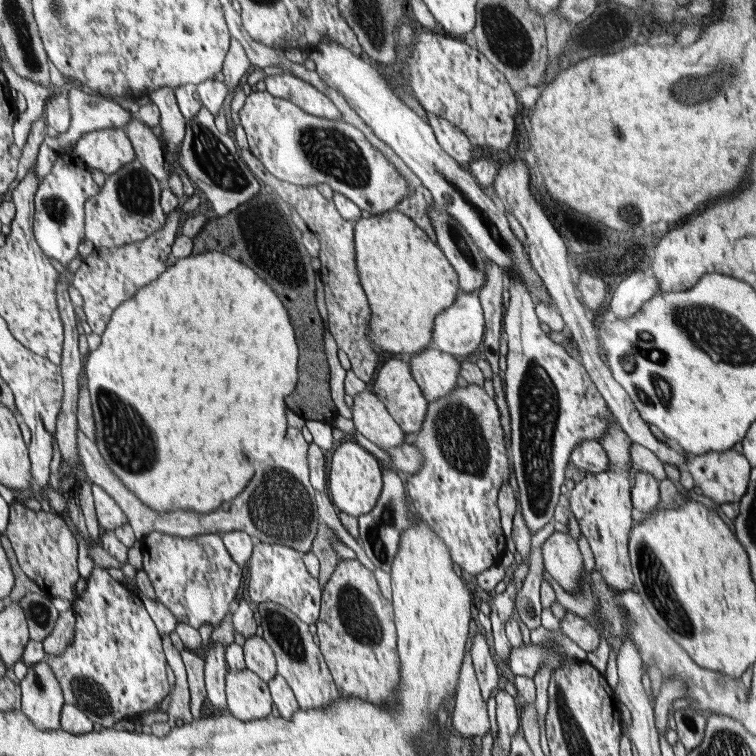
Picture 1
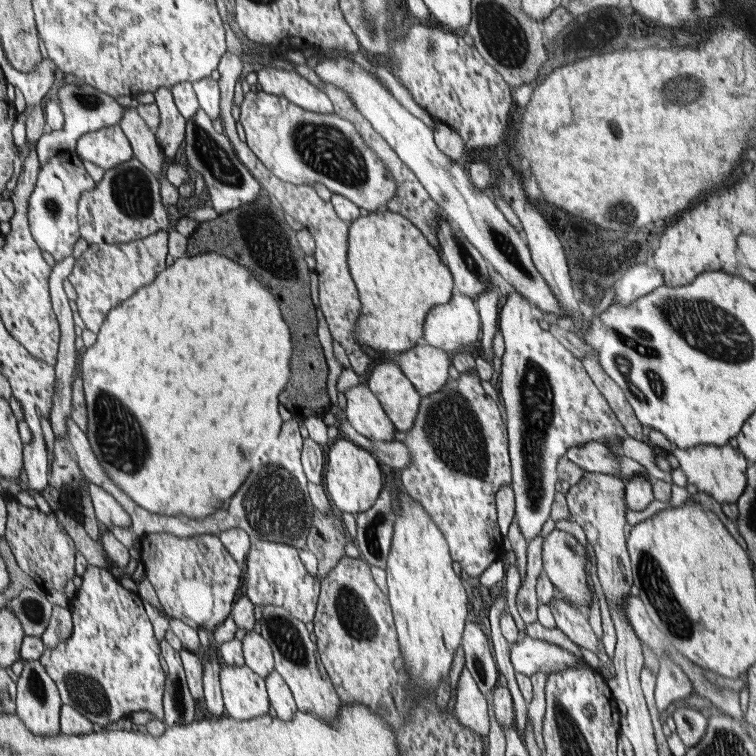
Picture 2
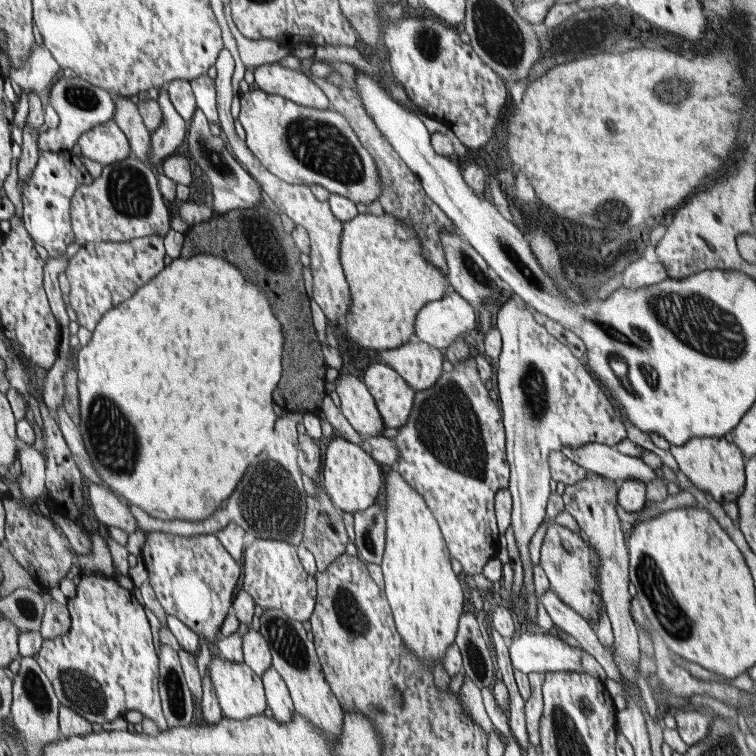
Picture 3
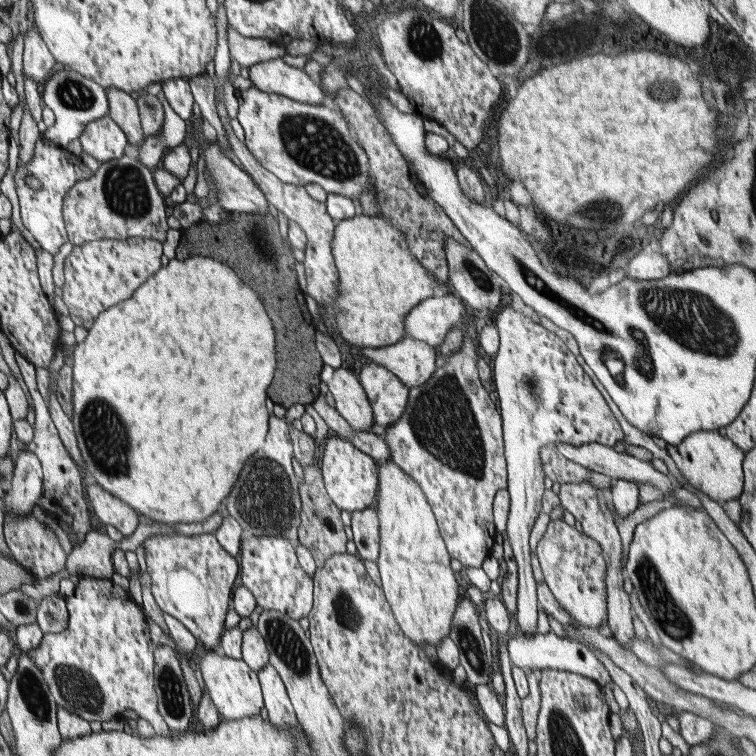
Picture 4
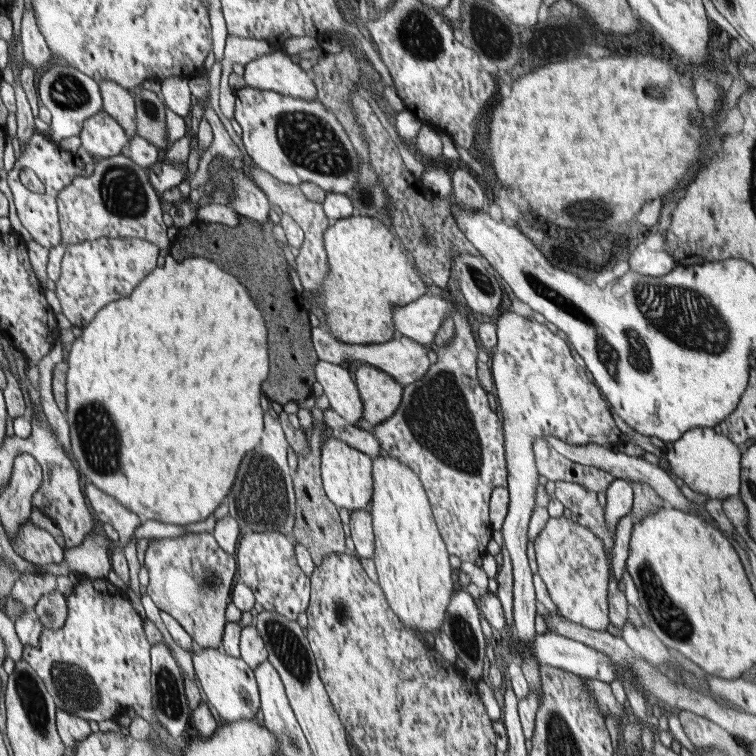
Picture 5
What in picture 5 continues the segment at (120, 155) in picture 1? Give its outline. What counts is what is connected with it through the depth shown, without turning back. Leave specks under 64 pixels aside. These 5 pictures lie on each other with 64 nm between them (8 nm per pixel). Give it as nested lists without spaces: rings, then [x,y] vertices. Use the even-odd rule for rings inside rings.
[[[101,110],[95,116],[85,118],[77,138],[81,140],[81,146],[89,152],[89,156],[97,160],[119,156],[121,148],[127,144],[123,126]]]

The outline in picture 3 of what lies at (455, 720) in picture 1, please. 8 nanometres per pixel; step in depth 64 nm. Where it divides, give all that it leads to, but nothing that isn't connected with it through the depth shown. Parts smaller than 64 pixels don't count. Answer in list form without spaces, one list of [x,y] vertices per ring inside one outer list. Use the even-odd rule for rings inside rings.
[[[469,678],[463,680],[463,686],[461,686],[461,690],[459,690],[459,698],[463,700],[465,710],[469,712],[469,718],[471,718],[481,730],[485,730],[485,734],[491,734],[491,732],[497,734],[501,746],[507,746],[507,736],[489,722],[489,718],[487,718],[487,714],[485,714],[485,710],[483,710],[483,704],[481,704],[479,688],[477,688]]]

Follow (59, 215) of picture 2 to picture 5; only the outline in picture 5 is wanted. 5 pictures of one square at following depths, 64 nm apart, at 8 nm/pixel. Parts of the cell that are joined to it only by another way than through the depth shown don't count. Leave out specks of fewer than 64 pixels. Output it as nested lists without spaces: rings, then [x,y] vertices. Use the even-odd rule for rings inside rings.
[[[33,126],[33,132],[31,132],[31,138],[25,144],[19,144],[19,146],[21,146],[21,154],[15,158],[13,168],[7,172],[7,186],[11,190],[15,212],[17,212],[17,218],[21,220],[21,226],[29,232],[33,242],[37,242],[39,246],[49,250],[49,248],[59,244],[59,216],[57,216],[57,204],[55,204],[57,192],[63,190],[65,186],[69,186],[73,178],[87,178],[87,176],[91,176],[91,168],[93,166],[81,162],[77,156],[73,156],[67,150],[63,150],[61,146],[53,144],[53,140],[47,140],[43,136],[43,132],[39,132],[35,126]],[[21,168],[33,170],[33,174],[45,186],[43,194],[29,192],[27,188],[23,188],[19,184],[19,170]]]

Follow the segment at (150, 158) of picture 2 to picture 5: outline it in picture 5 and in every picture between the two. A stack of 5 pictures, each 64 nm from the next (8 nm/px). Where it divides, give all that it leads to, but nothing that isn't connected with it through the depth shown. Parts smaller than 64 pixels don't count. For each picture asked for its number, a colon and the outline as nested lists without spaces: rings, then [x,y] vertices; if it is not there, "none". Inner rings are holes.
3: [[[111,96],[113,102],[113,122],[131,142],[131,152],[135,152],[137,160],[147,162],[147,154],[151,152],[151,134],[143,126],[143,118],[139,116],[139,108],[125,96]]]
4: [[[107,86],[105,112],[109,118],[115,120],[115,124],[119,124],[119,128],[123,128],[127,140],[131,140],[131,146],[137,146],[143,140],[143,130],[139,128],[139,108],[129,94],[119,88]]]
5: [[[101,80],[99,86],[99,98],[101,98],[101,112],[115,118],[127,136],[135,136],[135,100],[129,96],[129,90],[119,86],[113,80]]]

